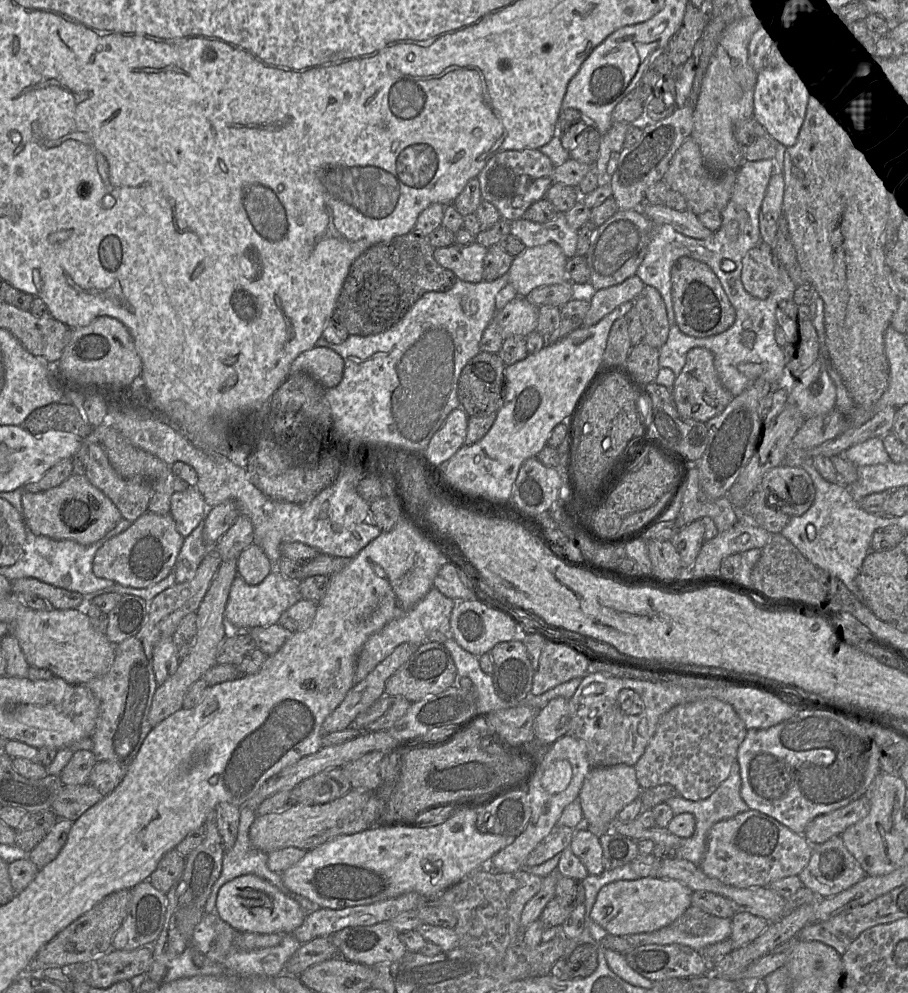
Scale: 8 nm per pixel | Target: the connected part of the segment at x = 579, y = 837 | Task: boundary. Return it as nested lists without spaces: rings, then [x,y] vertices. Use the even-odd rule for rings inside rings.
[[[585,826],[576,830],[569,848],[580,859],[590,875],[599,875],[605,870],[600,839]]]

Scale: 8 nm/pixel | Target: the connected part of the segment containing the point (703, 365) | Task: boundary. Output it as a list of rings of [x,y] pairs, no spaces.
[[[706,348],[691,349],[680,374],[671,389],[678,413],[689,418],[707,423],[711,418],[724,411],[734,396],[722,384],[714,365],[714,355]]]

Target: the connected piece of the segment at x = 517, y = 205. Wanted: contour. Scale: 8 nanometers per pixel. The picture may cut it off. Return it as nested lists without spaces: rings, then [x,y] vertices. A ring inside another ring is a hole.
[[[539,149],[505,150],[493,155],[478,174],[482,200],[493,204],[501,218],[514,221],[522,218],[525,211],[545,197],[553,184],[555,166]]]

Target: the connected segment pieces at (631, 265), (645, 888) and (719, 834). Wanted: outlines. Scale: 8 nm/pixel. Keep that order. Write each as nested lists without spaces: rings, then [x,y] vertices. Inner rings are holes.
[[[630,209],[618,210],[596,229],[585,254],[590,273],[588,283],[594,291],[620,284],[630,276],[636,274],[638,267],[647,253],[652,228],[652,221],[640,209]]]
[[[642,877],[612,882],[599,891],[590,913],[591,920],[612,936],[652,932],[678,919],[690,907],[692,892],[679,881],[667,878]]]
[[[749,809],[714,824],[698,867],[707,876],[727,885],[738,888],[766,887],[774,880],[798,876],[809,863],[813,850],[803,834],[793,832],[771,816]]]

